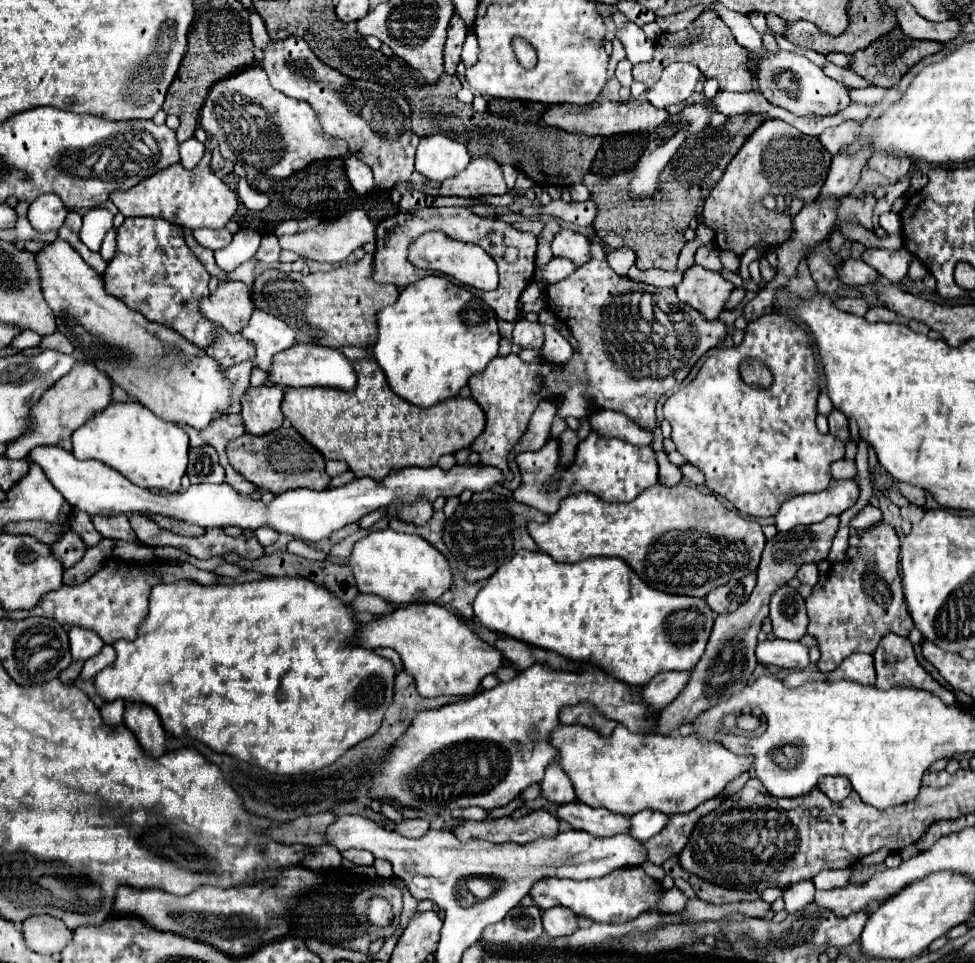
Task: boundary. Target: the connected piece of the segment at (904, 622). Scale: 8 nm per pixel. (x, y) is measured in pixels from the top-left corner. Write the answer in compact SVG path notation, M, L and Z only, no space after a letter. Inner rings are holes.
M876 522L860 534L860 546L850 546L842 562L832 564L826 582L816 584L806 598L808 608L808 634L818 640L822 658L820 672L832 672L852 652L874 654L878 642L888 632L908 636L914 628L906 610L902 582L900 582L900 540L894 526Z

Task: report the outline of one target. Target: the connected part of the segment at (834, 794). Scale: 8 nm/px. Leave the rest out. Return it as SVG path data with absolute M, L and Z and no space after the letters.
M824 776L820 782L818 782L818 788L832 800L832 802L840 802L844 800L852 788L850 788L850 780L846 780L844 776Z

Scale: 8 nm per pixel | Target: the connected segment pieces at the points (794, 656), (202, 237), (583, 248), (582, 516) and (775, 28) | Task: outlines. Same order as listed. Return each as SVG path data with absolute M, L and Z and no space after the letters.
M764 640L756 648L756 658L760 664L772 664L778 668L790 668L790 670L804 670L810 664L808 648L800 642L788 642L788 640Z
M202 228L202 230L196 230L194 236L196 236L198 244L208 248L208 250L220 250L220 248L230 244L230 232L226 228L220 228L220 230Z
M560 230L552 242L554 256L566 256L576 266L586 264L590 260L590 240L572 230Z
M684 482L676 486L654 484L646 488L632 502L604 502L594 494L572 494L562 500L558 512L550 516L546 524L528 524L530 536L536 540L542 552L552 556L556 562L580 562L596 556L618 556L630 564L630 568L652 588L682 594L682 596L698 596L704 598L710 590L726 584L728 580L748 576L756 572L760 564L760 556L766 544L762 534L762 526L756 520L746 520L734 510L728 510L714 494L704 494L694 486L686 486Z
M776 14L766 15L766 20L768 20L768 30L772 34L778 34L778 36L786 36L786 22L782 18L778 18Z

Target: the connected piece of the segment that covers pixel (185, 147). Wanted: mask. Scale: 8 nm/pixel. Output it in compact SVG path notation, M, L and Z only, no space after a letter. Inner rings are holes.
M190 138L180 144L180 164L184 168L194 168L200 162L202 154L204 154L204 144L198 142L196 138Z

